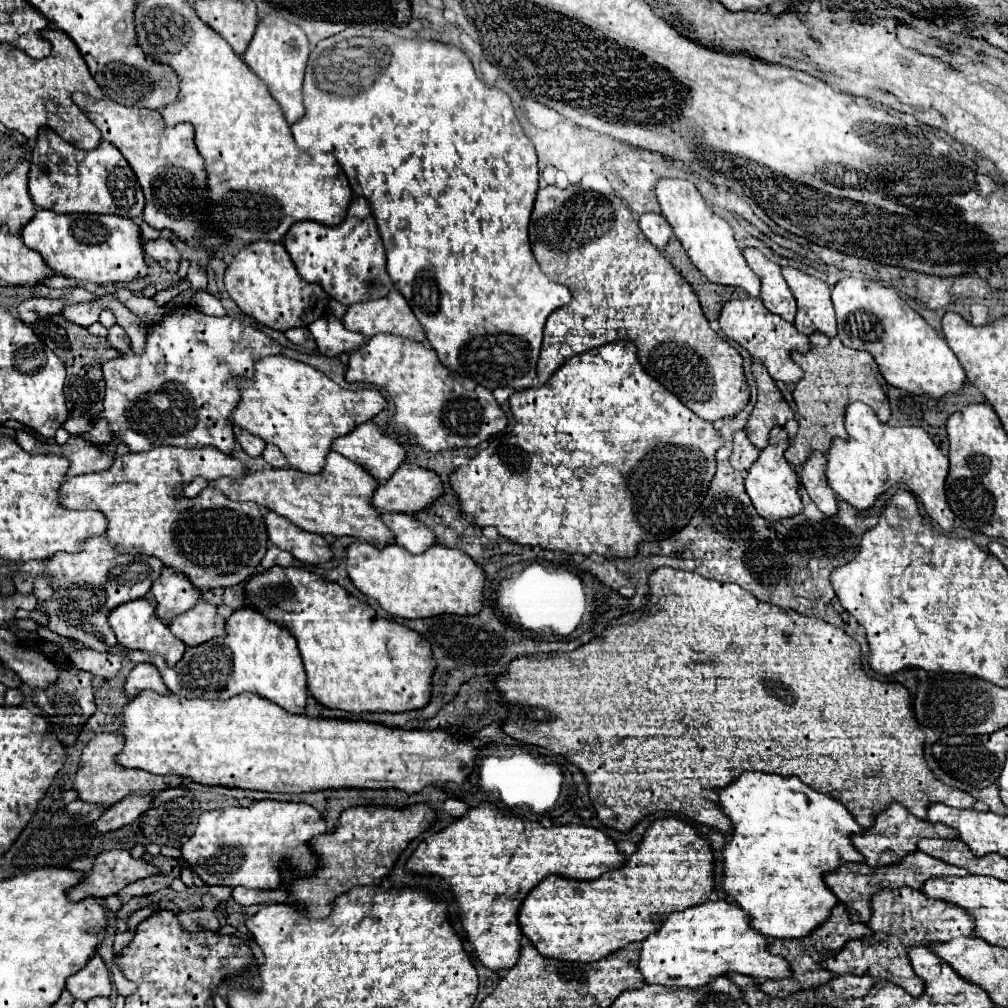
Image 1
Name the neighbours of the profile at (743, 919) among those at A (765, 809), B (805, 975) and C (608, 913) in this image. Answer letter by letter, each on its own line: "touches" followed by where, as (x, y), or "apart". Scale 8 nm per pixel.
A: touches (750, 921)
B: touches (785, 959)
C: touches (673, 912)

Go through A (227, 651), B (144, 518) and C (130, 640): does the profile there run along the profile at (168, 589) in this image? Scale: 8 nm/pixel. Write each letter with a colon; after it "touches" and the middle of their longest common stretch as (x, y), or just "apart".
A: apart
B: touches (185, 575)
C: touches (155, 610)

